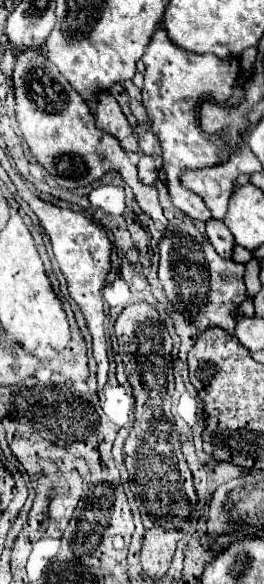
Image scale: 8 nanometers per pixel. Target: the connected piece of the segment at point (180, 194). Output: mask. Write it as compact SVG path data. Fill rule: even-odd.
M163 25L153 33L149 45L145 47L143 53L143 63L145 63L145 85L143 85L143 105L147 109L147 117L151 119L151 127L153 133L157 133L161 147L163 147L163 167L167 171L167 179L169 179L169 195L175 207L179 207L183 213L187 213L189 217L197 219L197 221L209 221L211 219L211 211L205 207L201 197L195 197L195 193L191 193L189 189L181 187L179 183L179 173L185 169L203 169L203 167L211 167L211 165L219 165L221 163L221 141L217 141L217 137L209 137L207 133L203 133L199 129L199 117L197 117L197 105L201 103L201 99L213 99L215 103L223 103L231 97L233 91L233 79L237 77L237 71L233 71L235 65L239 65L237 57L217 57L213 53L191 53L185 51L177 45L173 45L173 41L169 41Z

